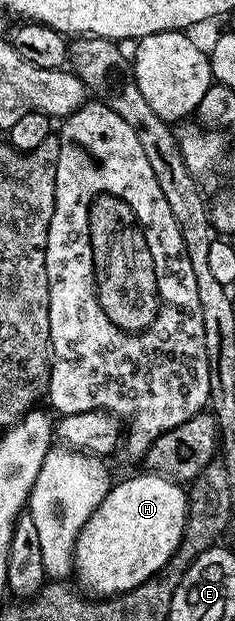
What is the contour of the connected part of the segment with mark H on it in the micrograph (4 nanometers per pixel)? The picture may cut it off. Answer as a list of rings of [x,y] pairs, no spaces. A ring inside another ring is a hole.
[[[146,475],[131,476],[120,484],[112,483],[107,489],[105,498],[97,506],[97,510],[93,510],[89,522],[85,522],[77,538],[73,576],[74,579],[79,579],[78,587],[92,597],[119,596],[122,592],[141,586],[141,582],[157,574],[157,570],[161,570],[161,566],[169,562],[169,558],[181,542],[181,534],[187,521],[187,493],[184,485],[169,480],[166,476]]]

